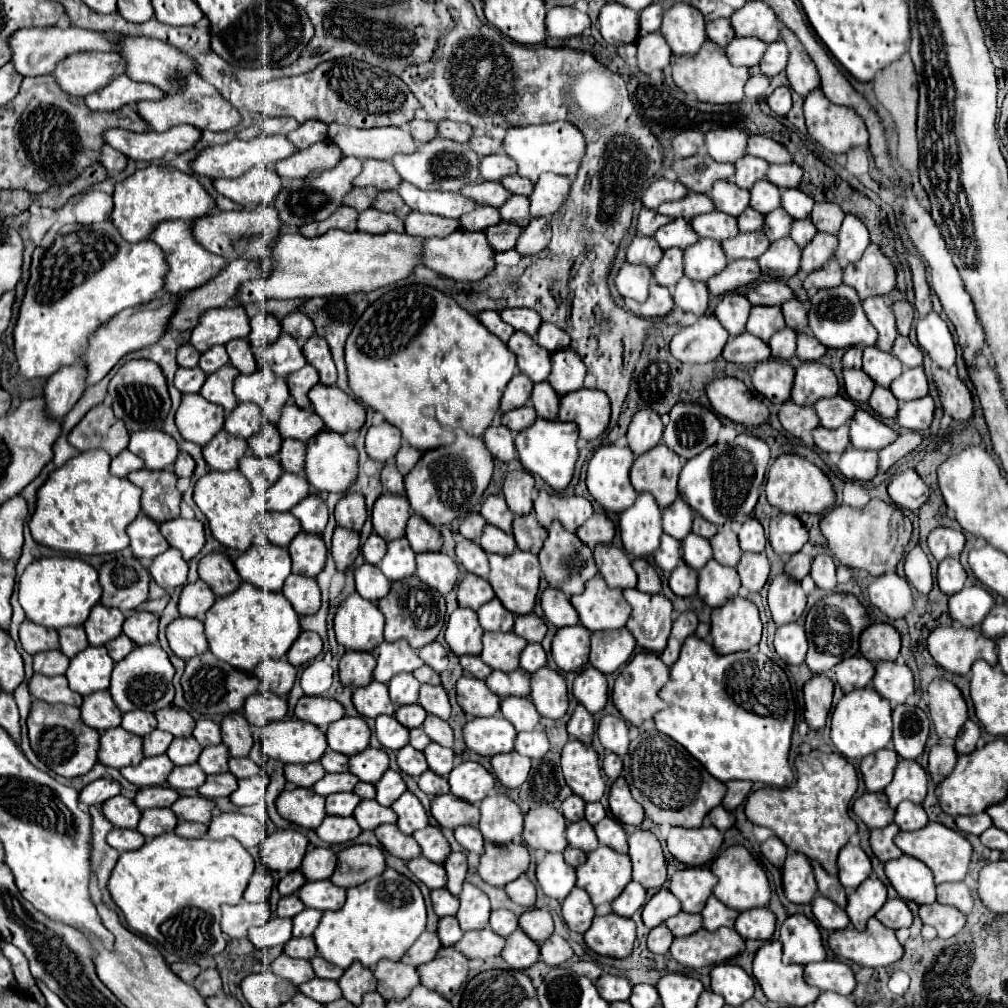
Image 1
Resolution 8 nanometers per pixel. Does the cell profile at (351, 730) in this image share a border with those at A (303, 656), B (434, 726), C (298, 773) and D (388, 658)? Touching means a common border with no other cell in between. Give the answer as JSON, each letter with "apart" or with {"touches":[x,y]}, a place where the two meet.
{"A":"apart","B":"apart","C":"apart","D":"apart"}

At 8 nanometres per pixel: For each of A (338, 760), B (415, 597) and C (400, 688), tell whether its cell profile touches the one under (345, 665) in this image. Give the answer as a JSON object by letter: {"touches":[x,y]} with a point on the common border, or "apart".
{"A":"apart","B":"apart","C":"apart"}

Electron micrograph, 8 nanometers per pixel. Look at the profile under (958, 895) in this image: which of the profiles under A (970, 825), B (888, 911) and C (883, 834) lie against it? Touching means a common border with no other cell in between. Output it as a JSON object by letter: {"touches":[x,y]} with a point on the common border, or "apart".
{"A":"apart","B":"apart","C":"apart"}

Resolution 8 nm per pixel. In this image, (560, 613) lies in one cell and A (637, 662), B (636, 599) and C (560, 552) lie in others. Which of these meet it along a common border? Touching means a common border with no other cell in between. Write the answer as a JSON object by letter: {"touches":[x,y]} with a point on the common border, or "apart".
{"A":"apart","B":"apart","C":{"touches":[560,590]}}

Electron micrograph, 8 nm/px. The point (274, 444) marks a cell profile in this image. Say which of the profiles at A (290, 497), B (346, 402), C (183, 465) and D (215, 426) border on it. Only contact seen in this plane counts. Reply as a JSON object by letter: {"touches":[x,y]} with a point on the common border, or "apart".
{"A":"apart","B":"apart","C":"apart","D":"apart"}

